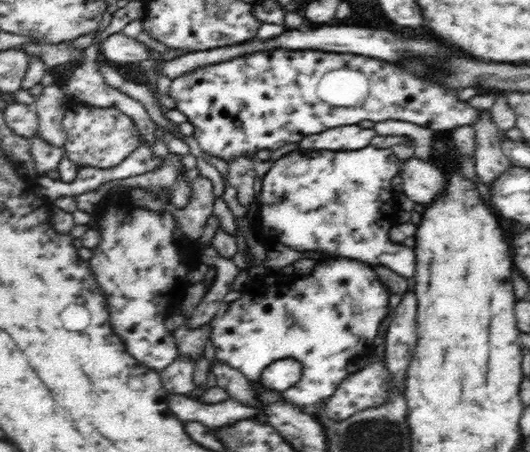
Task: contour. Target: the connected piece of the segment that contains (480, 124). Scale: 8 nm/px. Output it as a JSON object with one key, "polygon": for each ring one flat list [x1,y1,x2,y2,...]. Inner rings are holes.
{"polygon":[[480,111,480,118,472,124,476,133,476,148,473,158,476,161,476,172,482,182,492,184,494,176,512,168,504,154,503,131,493,122,490,111]]}

